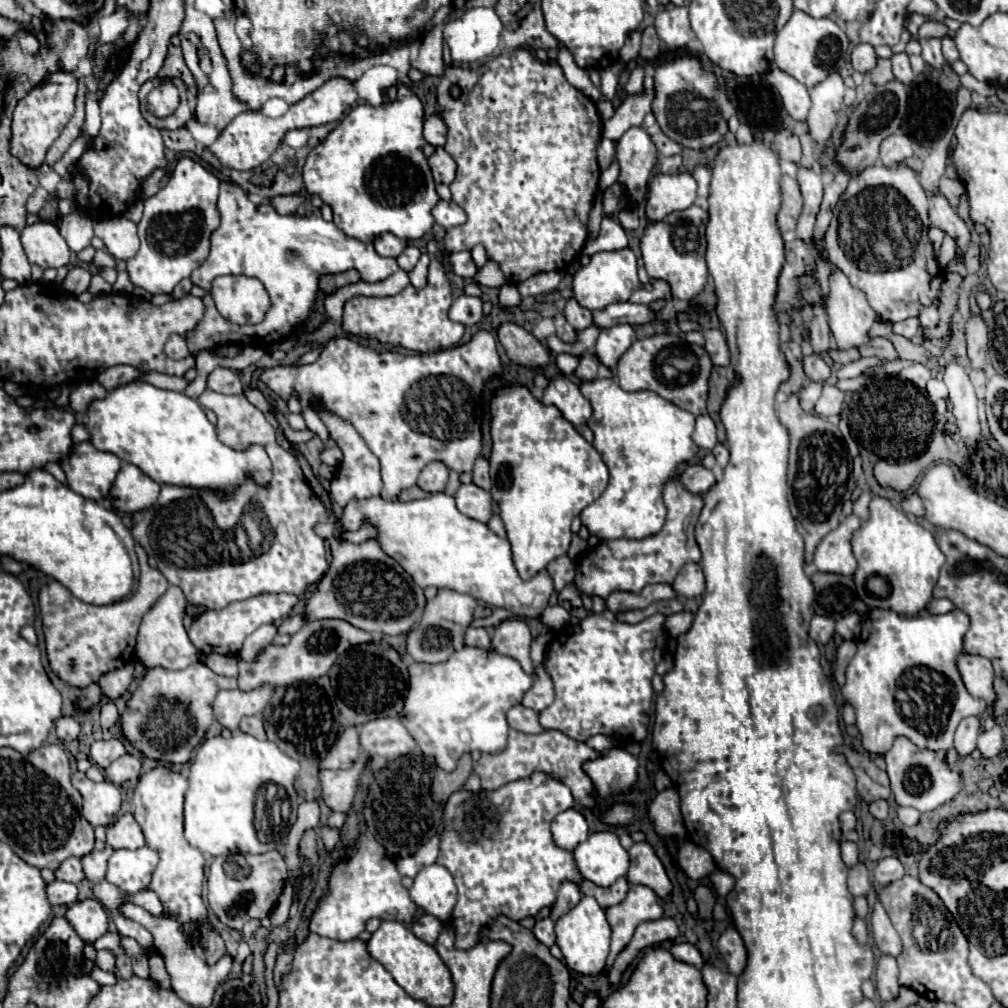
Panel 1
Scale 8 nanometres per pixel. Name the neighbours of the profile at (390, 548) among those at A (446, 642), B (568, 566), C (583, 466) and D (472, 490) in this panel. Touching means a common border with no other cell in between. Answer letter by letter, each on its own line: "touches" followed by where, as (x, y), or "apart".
A: touches (460, 592)
B: touches (551, 579)
C: touches (515, 564)
D: touches (465, 514)

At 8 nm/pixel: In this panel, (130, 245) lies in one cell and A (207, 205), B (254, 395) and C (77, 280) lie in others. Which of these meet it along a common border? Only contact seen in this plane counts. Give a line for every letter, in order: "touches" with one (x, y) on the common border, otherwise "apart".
A: touches (139, 243)
B: apart
C: apart

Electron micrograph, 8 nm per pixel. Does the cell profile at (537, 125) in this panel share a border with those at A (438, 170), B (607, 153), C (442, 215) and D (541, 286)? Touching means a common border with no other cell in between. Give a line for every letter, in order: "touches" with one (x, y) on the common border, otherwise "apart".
A: touches (455, 163)
B: touches (596, 154)
C: touches (463, 211)
D: touches (539, 273)

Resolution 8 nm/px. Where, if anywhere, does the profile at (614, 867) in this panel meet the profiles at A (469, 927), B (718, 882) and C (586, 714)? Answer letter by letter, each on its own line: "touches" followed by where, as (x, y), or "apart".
A: touches (576, 865)
B: apart
C: apart

